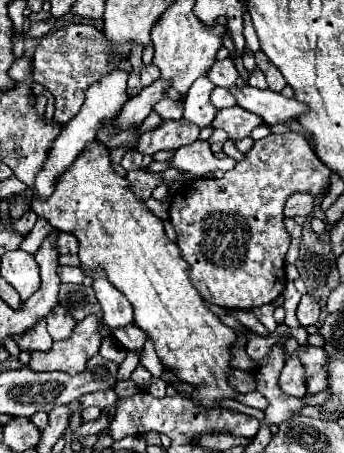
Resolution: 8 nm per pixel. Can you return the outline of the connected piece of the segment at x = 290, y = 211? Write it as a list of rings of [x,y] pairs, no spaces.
[[[293,194],[289,196],[287,204],[285,204],[285,216],[295,218],[295,216],[309,216],[311,214],[311,202],[313,198],[309,194]]]

